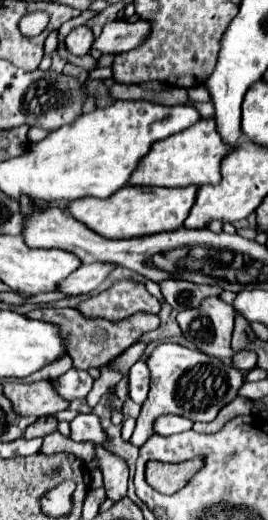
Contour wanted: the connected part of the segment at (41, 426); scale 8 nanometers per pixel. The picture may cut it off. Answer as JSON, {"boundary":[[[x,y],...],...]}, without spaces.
{"boundary":[[[40,417],[36,423],[32,423],[32,425],[28,425],[26,427],[26,431],[24,431],[24,439],[34,439],[34,437],[44,437],[44,435],[48,435],[48,433],[52,433],[52,431],[56,431],[56,419],[54,417]]]}

